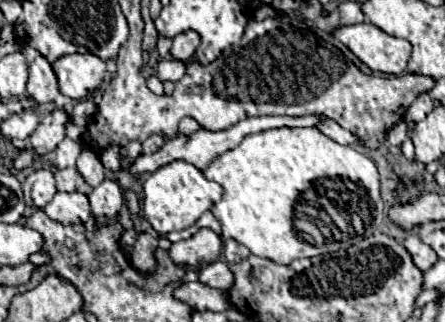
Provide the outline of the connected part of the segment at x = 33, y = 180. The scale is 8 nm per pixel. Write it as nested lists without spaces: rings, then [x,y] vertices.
[[[37,169],[37,171],[33,171],[23,181],[23,193],[25,193],[25,203],[29,207],[43,209],[53,199],[53,195],[57,193],[53,173],[49,169]]]

